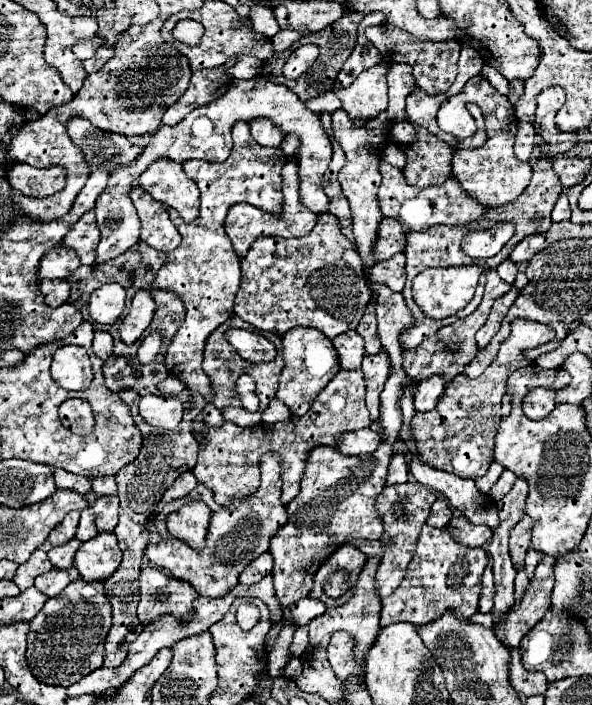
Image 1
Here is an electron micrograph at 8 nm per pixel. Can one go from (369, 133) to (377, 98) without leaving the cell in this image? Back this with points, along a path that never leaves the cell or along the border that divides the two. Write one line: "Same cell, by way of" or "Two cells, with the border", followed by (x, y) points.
Two cells, with the border (366, 120), (375, 118), (389, 106), (389, 88), (387, 87), (386, 76), (387, 63)

